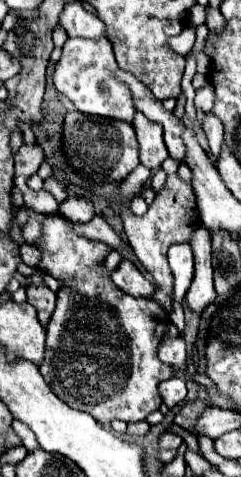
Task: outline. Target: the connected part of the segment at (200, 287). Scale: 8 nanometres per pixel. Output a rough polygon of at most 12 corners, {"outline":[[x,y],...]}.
{"outline":[[206,230],[190,242],[196,260],[186,304],[202,314],[216,298],[212,280],[212,248]]}

